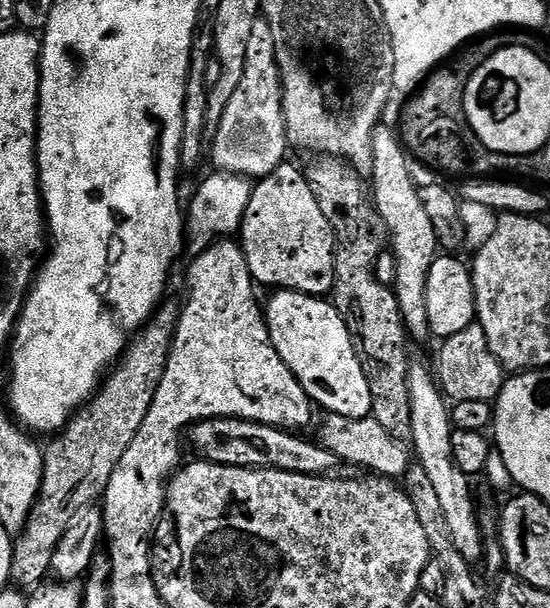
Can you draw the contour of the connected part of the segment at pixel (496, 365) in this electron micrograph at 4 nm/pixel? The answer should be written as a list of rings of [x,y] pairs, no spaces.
[[[476,323],[463,327],[459,335],[444,338],[440,345],[441,354],[437,357],[435,376],[446,398],[453,403],[467,399],[496,402],[497,396],[501,394],[501,389],[505,386],[507,373],[501,360],[491,351],[483,327]]]

